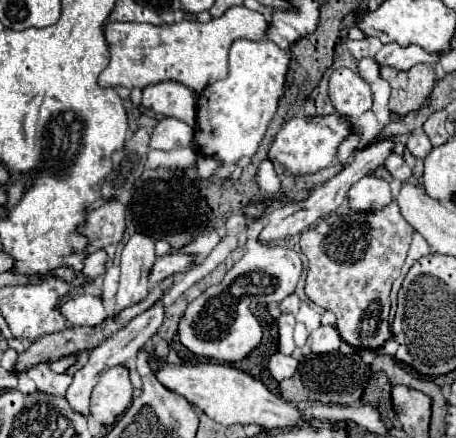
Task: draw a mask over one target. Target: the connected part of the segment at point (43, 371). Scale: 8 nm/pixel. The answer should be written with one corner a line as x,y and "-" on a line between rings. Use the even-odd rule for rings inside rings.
38,363
38,367
30,367
30,371
26,371
26,375
36,383
36,387
44,393
52,393
52,395
64,395
68,385
70,385
70,375
66,373
54,373
50,369
48,363

